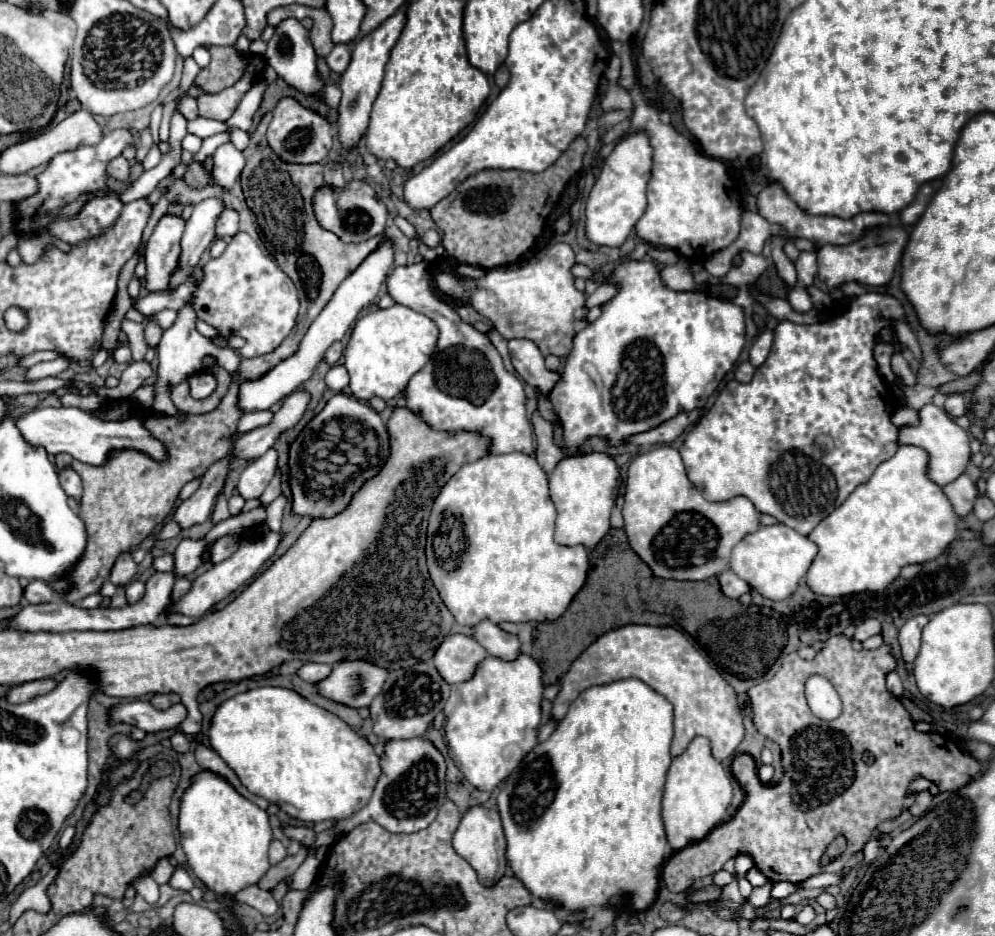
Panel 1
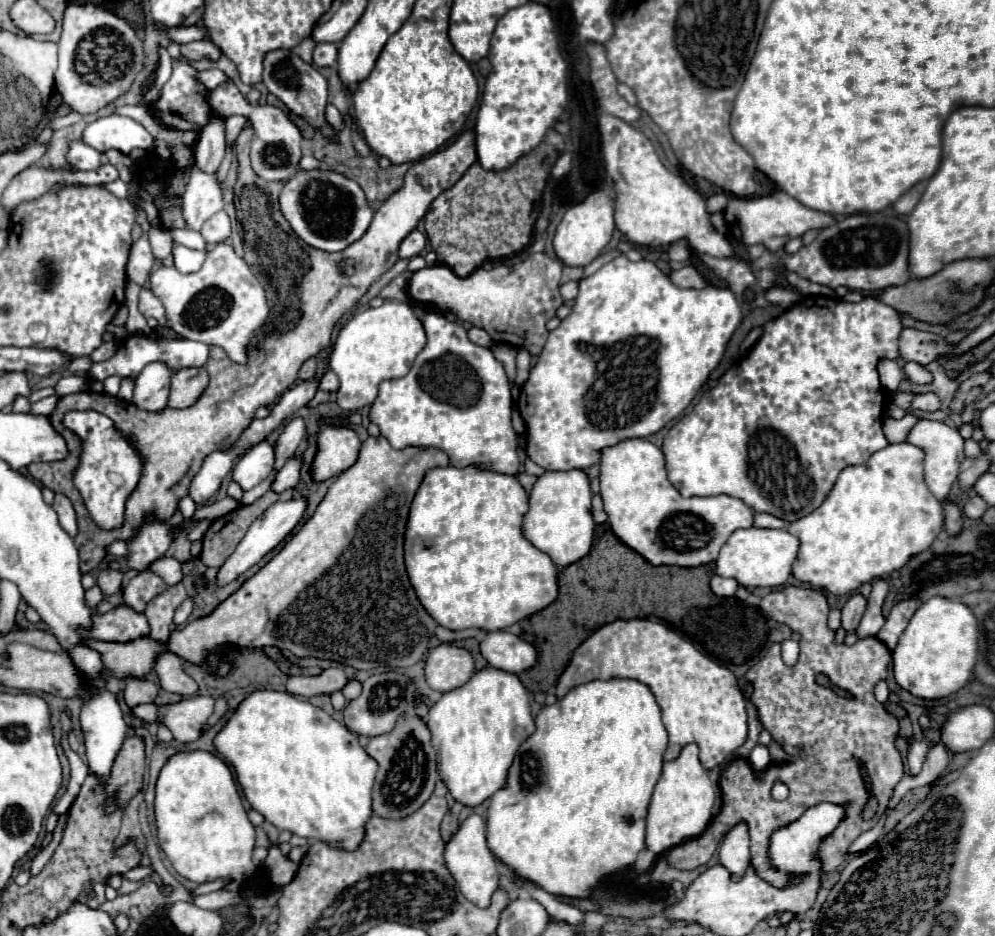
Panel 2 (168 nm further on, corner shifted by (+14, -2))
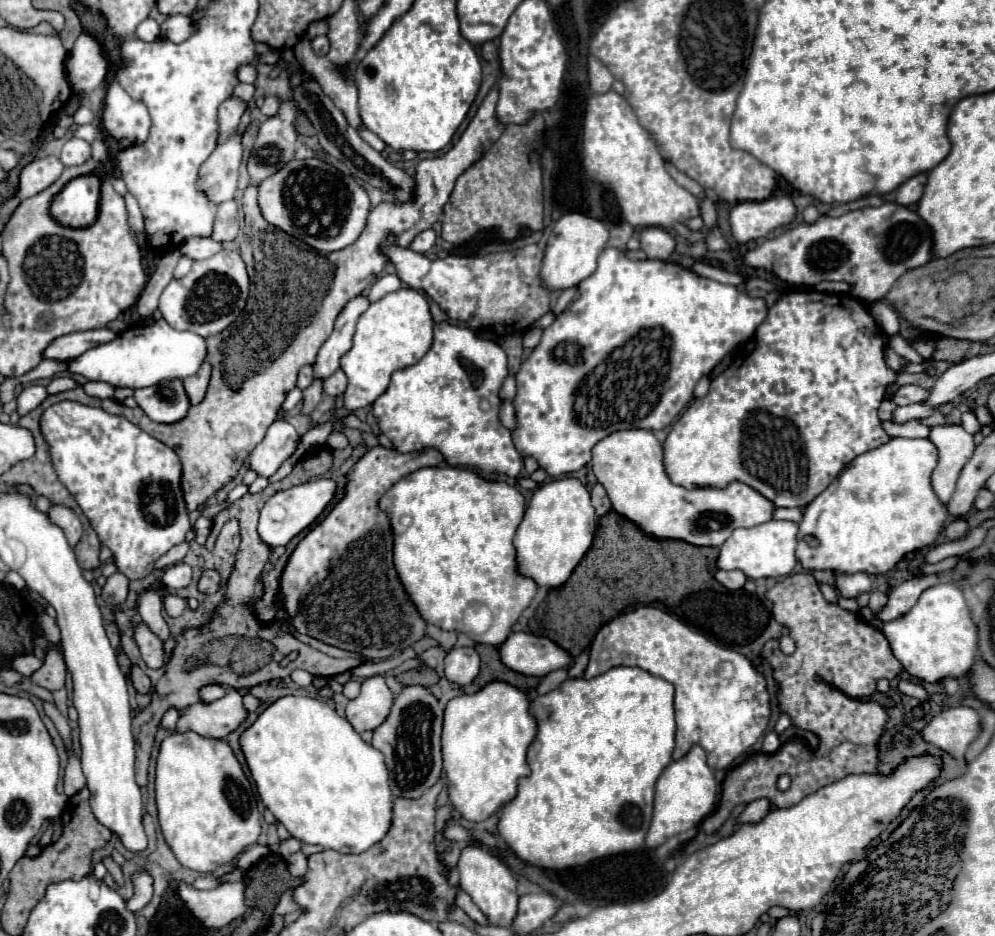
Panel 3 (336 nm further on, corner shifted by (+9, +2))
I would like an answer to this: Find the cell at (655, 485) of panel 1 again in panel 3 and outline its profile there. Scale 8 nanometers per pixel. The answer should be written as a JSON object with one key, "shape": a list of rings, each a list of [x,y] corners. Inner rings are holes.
{"shape":[[[646,429],[614,431],[592,449],[592,473],[604,485],[612,507],[656,539],[680,539],[692,545],[720,547],[734,529],[772,519],[776,505],[746,483],[732,481],[724,489],[684,489],[674,485],[662,465],[662,443]]]}

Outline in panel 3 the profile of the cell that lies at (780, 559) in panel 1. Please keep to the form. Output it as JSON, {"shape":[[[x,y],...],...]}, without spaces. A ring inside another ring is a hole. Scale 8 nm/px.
{"shape":[[[768,521],[758,527],[742,527],[734,529],[734,533],[722,543],[720,555],[718,555],[718,569],[740,569],[750,579],[760,577],[784,577],[790,575],[796,565],[796,535],[798,535],[798,523],[794,521]]]}

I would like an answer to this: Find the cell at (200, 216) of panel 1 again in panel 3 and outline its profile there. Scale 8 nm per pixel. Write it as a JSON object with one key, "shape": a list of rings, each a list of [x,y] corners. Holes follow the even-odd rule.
{"shape":[[[236,131],[224,143],[218,143],[200,169],[198,187],[212,201],[228,201],[234,197],[238,181],[238,165],[242,159],[242,133]]]}

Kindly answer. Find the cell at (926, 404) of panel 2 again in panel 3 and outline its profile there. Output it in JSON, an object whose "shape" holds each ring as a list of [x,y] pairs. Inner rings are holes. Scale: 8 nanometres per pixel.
{"shape":[[[902,385],[902,387],[894,393],[892,401],[894,401],[896,405],[910,405],[910,403],[914,403],[914,401],[922,401],[922,397],[926,397],[926,389],[918,387],[918,385]]]}

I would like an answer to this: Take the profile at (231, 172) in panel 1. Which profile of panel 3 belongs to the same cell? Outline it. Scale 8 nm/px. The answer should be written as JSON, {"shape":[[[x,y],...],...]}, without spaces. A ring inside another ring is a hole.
{"shape":[[[228,97],[226,101],[222,101],[222,105],[218,109],[218,121],[220,121],[220,139],[218,141],[222,141],[222,137],[226,137],[226,133],[234,133],[246,107],[248,107],[248,103],[238,97]]]}

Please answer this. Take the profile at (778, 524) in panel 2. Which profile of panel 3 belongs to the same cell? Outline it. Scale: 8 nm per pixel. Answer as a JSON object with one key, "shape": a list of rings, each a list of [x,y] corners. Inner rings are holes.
{"shape":[[[792,507],[792,509],[776,509],[774,517],[776,517],[776,519],[786,519],[786,521],[796,521],[796,523],[800,523],[800,521],[802,521],[802,513],[804,513],[804,507]]]}

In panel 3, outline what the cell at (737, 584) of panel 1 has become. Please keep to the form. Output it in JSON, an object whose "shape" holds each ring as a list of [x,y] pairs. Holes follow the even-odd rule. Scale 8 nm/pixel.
{"shape":[[[716,571],[716,579],[726,589],[742,589],[746,583],[746,575],[742,571]]]}

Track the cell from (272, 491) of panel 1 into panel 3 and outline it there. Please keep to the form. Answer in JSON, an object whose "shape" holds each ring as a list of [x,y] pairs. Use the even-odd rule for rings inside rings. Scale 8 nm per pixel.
{"shape":[[[314,379],[312,385],[308,389],[304,389],[304,409],[302,409],[302,413],[310,413],[320,403],[320,397],[322,397],[322,381]]]}

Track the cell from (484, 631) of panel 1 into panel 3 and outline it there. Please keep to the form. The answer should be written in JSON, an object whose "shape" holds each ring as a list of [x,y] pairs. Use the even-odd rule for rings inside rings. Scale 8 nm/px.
{"shape":[[[512,633],[500,647],[500,657],[506,667],[522,675],[544,677],[556,669],[570,669],[574,659],[568,651],[546,637],[530,633]]]}

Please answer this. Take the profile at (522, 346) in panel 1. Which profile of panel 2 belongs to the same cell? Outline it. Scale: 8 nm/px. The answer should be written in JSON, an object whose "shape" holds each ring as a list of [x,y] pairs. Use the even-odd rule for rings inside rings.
{"shape":[[[495,343],[491,347],[491,351],[497,357],[497,361],[503,363],[507,377],[515,379],[515,357],[517,357],[517,349],[513,345],[507,345],[507,343]]]}

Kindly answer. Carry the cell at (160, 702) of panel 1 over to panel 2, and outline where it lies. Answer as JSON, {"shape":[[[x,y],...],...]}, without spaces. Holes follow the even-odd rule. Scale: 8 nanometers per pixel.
{"shape":[[[129,679],[123,699],[129,707],[135,707],[139,703],[153,703],[157,697],[157,685],[149,679]]]}

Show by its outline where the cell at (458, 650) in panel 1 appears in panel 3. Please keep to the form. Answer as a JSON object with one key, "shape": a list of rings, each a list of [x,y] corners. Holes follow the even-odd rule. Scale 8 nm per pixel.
{"shape":[[[454,647],[446,655],[444,677],[456,685],[470,685],[480,673],[480,657],[472,647]]]}

